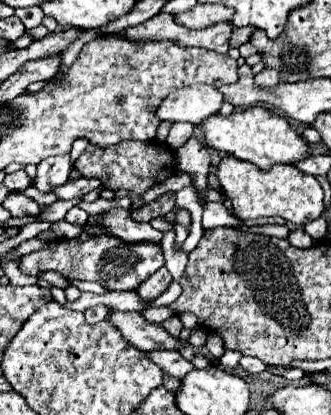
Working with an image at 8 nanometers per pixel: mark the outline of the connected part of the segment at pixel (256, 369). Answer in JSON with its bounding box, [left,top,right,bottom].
[241,356,267,374]

